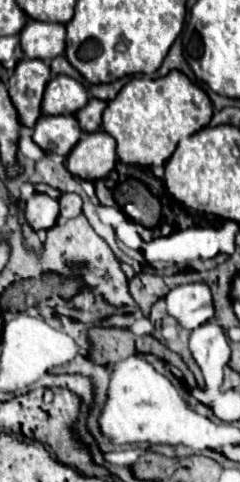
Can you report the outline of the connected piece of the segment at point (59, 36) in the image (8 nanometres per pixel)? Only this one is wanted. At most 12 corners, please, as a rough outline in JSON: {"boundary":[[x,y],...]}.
{"boundary":[[28,20],[20,32],[26,58],[64,54],[62,24]]}

